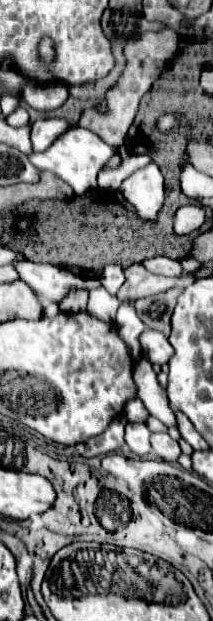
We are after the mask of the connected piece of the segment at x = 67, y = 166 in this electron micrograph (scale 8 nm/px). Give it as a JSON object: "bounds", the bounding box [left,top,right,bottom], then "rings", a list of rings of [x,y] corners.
{"bounds":[29,125,114,195],"rings":[[[73,125],[73,129],[67,129],[61,137],[57,137],[57,141],[53,141],[53,145],[45,153],[31,153],[29,161],[41,171],[51,171],[59,175],[65,183],[73,187],[75,195],[83,195],[85,191],[97,187],[97,173],[107,165],[114,153],[113,147],[97,137],[93,131]]]}

